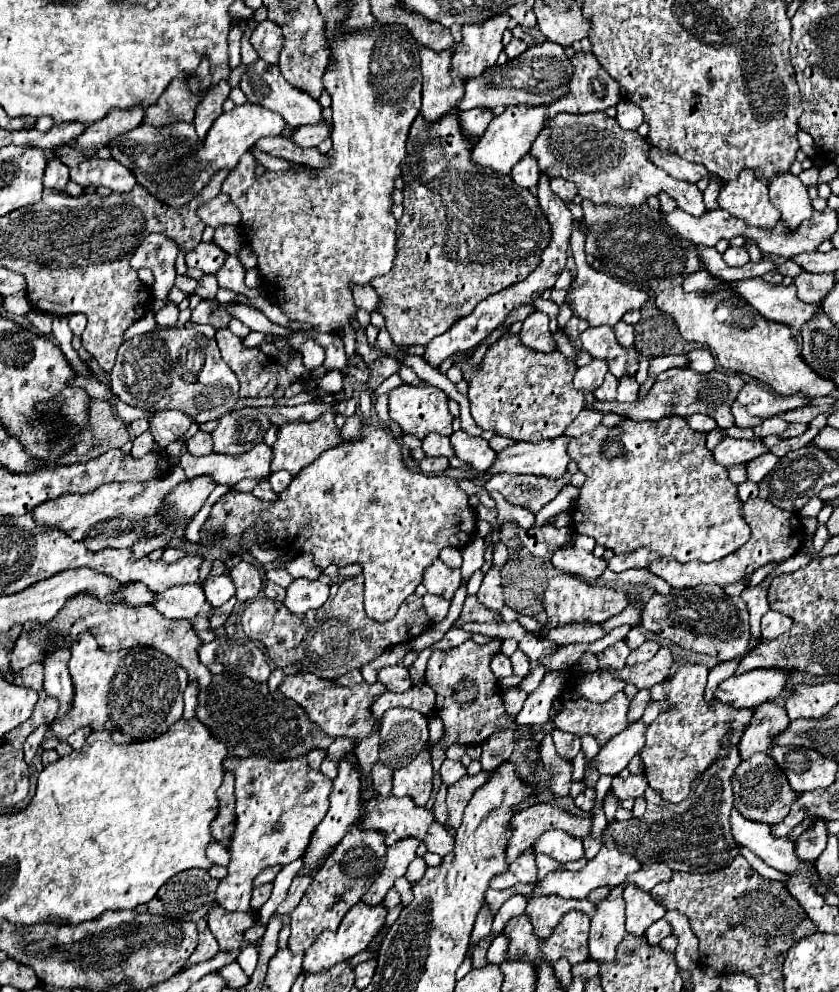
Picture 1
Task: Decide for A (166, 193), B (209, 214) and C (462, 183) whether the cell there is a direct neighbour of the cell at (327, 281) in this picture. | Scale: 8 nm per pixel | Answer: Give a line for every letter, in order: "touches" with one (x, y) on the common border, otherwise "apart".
A: touches (239, 159)
B: touches (234, 205)
C: touches (394, 257)

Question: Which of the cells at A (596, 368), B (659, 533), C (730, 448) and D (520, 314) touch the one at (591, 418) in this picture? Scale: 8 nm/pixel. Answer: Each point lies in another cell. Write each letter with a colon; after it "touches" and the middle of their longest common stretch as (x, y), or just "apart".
A: apart
B: touches (588, 432)
C: apart
D: apart

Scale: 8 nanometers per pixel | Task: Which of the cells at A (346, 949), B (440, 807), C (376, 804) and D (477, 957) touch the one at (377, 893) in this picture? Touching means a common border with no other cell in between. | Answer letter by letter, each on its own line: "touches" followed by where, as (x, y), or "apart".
A: touches (370, 904)
B: apart
C: touches (405, 838)
D: apart

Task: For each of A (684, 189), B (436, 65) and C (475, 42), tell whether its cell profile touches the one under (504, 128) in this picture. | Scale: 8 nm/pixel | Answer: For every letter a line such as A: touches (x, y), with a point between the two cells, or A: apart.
A: touches (536, 135)
B: apart
C: apart

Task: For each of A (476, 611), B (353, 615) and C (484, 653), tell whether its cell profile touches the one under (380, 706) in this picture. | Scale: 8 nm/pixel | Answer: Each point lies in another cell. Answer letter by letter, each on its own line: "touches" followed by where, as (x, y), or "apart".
A: apart
B: apart
C: touches (434, 692)

